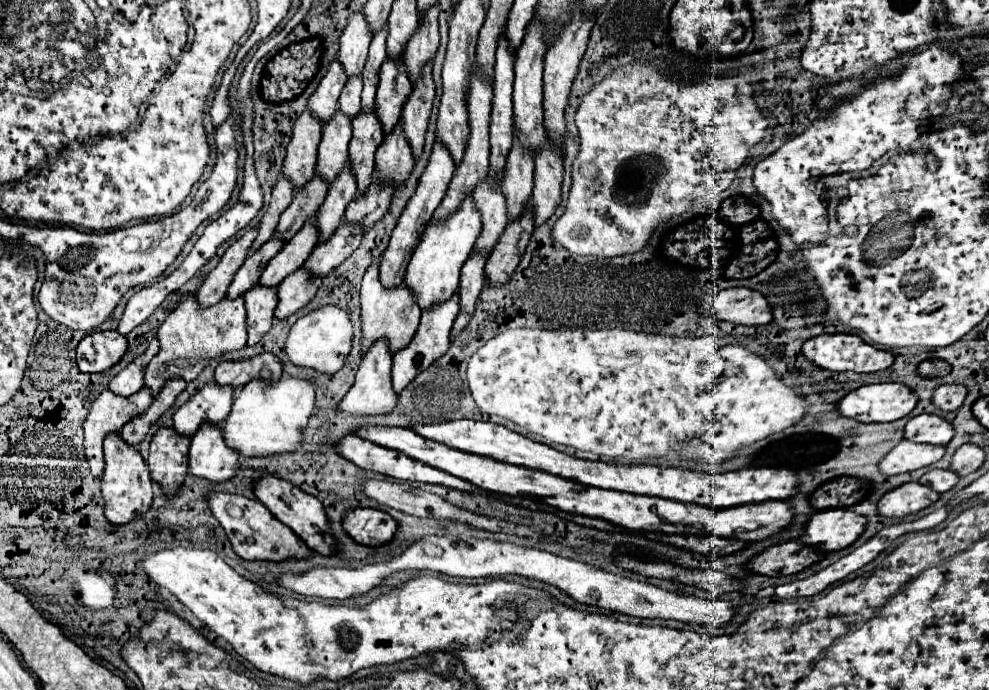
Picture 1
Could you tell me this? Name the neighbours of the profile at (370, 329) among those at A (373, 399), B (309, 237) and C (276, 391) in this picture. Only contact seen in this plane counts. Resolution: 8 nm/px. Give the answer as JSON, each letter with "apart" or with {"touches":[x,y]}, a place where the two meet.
{"A":{"touches":[377,339]},"B":"apart","C":"apart"}

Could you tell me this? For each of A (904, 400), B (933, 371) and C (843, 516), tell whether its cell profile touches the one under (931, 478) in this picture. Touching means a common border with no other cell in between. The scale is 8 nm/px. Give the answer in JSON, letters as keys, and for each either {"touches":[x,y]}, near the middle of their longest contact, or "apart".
{"A":"apart","B":"apart","C":"apart"}

